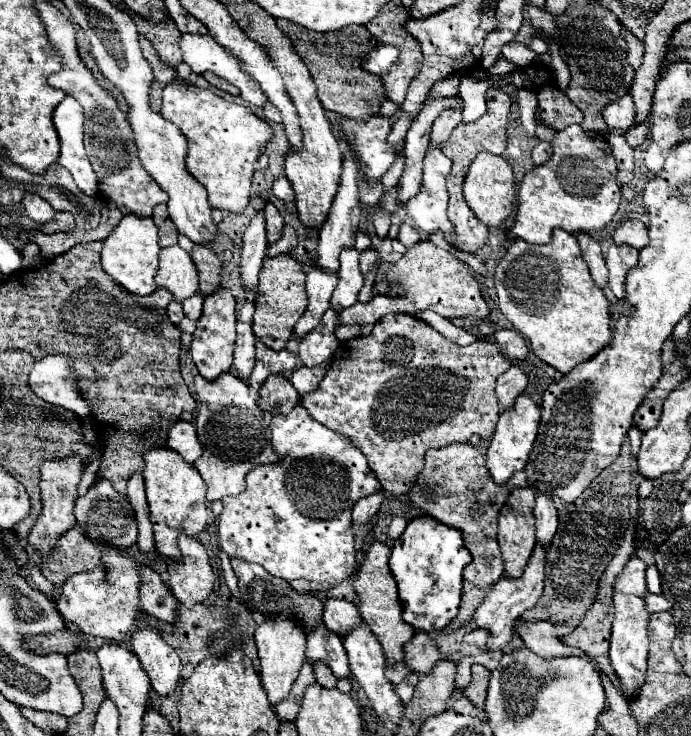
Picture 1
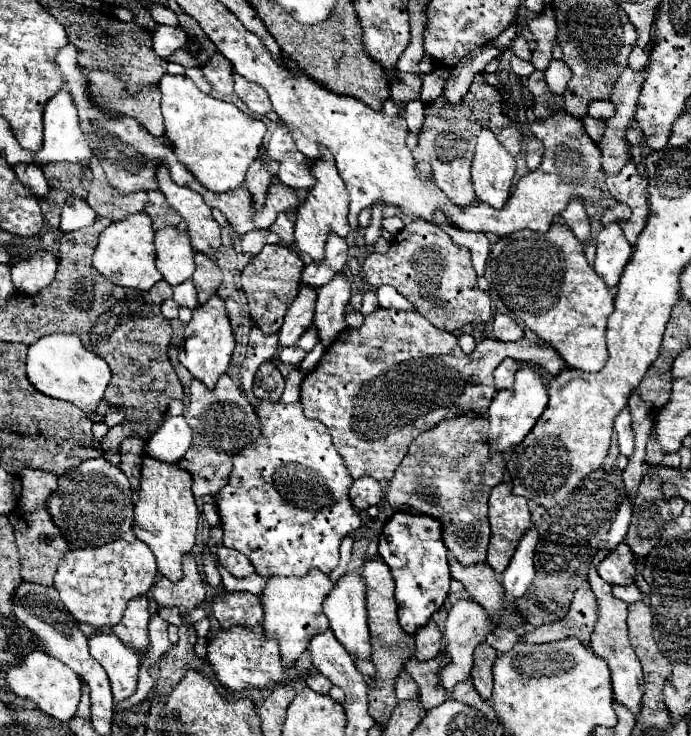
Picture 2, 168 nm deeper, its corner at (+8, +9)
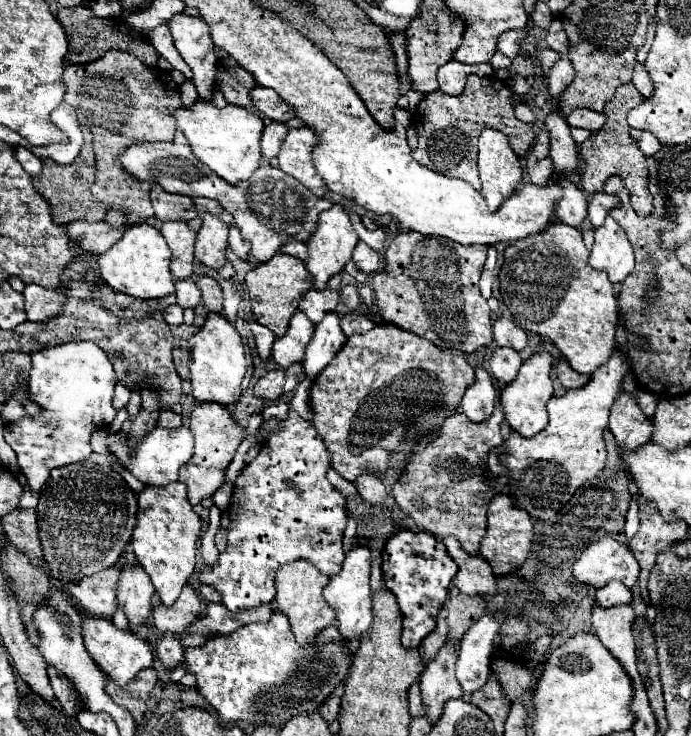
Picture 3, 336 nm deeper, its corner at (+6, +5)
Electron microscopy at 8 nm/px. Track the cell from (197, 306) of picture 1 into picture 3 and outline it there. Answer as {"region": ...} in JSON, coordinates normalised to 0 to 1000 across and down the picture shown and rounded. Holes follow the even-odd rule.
{"region":[[[278,379],[255,382],[255,404],[260,417],[284,417],[289,412],[289,395]]]}

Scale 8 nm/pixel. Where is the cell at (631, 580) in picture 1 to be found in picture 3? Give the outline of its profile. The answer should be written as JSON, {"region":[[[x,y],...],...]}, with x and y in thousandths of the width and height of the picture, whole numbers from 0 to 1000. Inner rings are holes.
{"region":[[[868,730],[865,735],[854,738],[828,768],[831,787],[857,798],[871,798],[891,787],[912,800],[923,792],[923,776],[923,762],[909,740],[886,730]]]}

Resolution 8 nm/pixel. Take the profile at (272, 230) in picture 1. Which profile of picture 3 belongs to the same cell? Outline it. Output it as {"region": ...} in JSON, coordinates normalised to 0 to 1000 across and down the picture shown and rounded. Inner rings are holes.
{"region":[[[414,330],[411,336],[408,336],[408,344],[417,344],[417,346],[423,346],[423,349],[431,349],[434,355],[440,355],[443,357],[443,352],[446,352],[446,338],[443,338],[443,330]]]}

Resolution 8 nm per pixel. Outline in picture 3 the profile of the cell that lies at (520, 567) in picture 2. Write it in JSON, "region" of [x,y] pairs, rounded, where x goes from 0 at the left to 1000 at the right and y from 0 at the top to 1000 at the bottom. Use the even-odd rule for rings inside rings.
{"region":[[[700,836],[683,846],[666,871],[660,923],[671,939],[671,947],[680,947],[686,939],[695,939],[695,933],[703,931],[703,923],[709,917],[712,871],[721,855],[724,844],[712,836]]]}

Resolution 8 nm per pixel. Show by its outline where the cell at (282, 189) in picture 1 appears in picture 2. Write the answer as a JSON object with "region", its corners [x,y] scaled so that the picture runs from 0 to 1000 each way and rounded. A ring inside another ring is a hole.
{"region":[[[411,170],[399,173],[399,178],[391,186],[385,208],[405,224],[401,240],[411,251],[423,257],[446,257],[452,251],[452,240],[443,224],[446,216],[428,202],[417,173]]]}

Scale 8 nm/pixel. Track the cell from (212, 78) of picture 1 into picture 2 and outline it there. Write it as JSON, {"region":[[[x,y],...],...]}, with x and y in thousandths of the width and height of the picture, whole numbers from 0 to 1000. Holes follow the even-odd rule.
{"region":[[[310,72],[304,77],[304,83],[298,88],[292,88],[289,94],[310,124],[315,124],[321,129],[339,126],[339,110],[336,110],[339,94],[336,94],[336,86],[330,86],[330,80],[324,75]]]}

